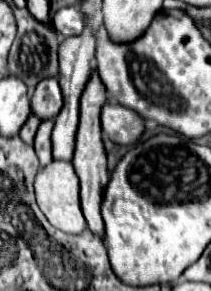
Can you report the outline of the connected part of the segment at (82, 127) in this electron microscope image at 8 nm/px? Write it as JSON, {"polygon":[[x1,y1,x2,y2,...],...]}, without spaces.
{"polygon":[[93,70,93,76,89,78,89,84,85,86,85,92,81,94,79,104,79,130,77,130,77,146,73,156,73,168,79,176,79,188,81,188,81,208,87,220,89,230,103,238,103,218,101,218,101,202,105,188,109,184,109,172,107,172,107,154,101,140,101,108,107,104,107,90,99,78,99,74]]}

